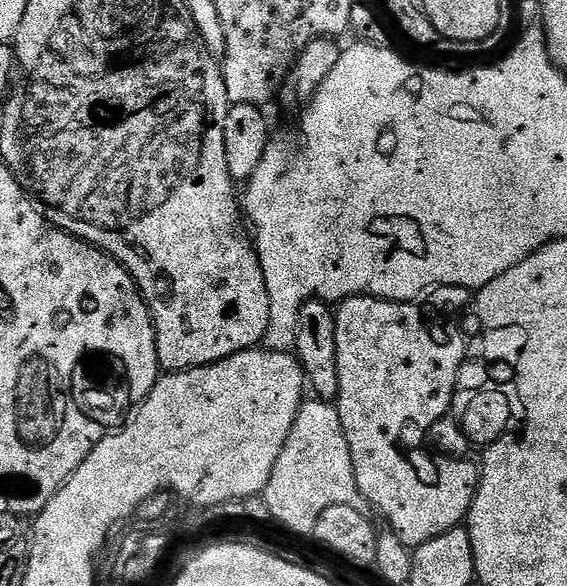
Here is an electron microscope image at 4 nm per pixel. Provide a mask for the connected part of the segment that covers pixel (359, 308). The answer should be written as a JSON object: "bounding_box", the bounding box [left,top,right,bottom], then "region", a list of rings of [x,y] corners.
{"bounding_box":[334,286,480,548],"region":[[[440,286],[429,295],[430,302],[423,301],[419,304],[412,302],[390,302],[386,298],[372,298],[369,296],[359,296],[356,298],[345,298],[344,301],[337,303],[334,323],[336,324],[336,364],[338,365],[338,375],[340,376],[340,388],[336,405],[340,424],[344,424],[344,436],[348,440],[348,448],[352,452],[352,468],[356,476],[356,484],[360,492],[370,502],[375,511],[386,517],[389,529],[398,537],[398,541],[405,546],[417,548],[428,544],[428,540],[436,540],[444,532],[461,527],[467,521],[470,506],[474,502],[474,494],[478,490],[478,480],[480,470],[473,461],[465,457],[459,458],[437,458],[434,454],[422,450],[422,441],[426,438],[426,433],[449,415],[450,404],[454,400],[454,392],[458,388],[458,377],[460,368],[466,359],[466,348],[468,338],[462,335],[462,330],[458,327],[458,313],[462,310],[462,305],[469,303],[472,298],[471,291],[460,288],[459,286]]]}

